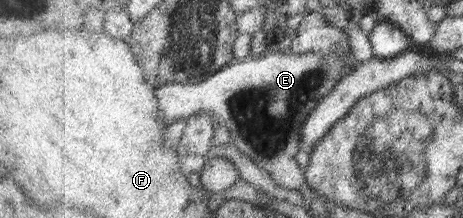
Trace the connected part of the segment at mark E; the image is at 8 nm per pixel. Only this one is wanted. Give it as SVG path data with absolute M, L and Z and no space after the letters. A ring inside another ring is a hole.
M265 50L263 54L235 58L217 74L197 84L169 83L156 88L160 102L161 118L171 124L181 118L207 113L217 120L220 126L226 126L232 132L232 140L244 156L255 163L259 169L267 171L273 181L289 190L295 190L305 184L305 174L297 164L295 156L302 144L302 126L315 107L325 99L339 81L346 76L348 68L339 52L319 56L319 54L285 54L283 50Z

